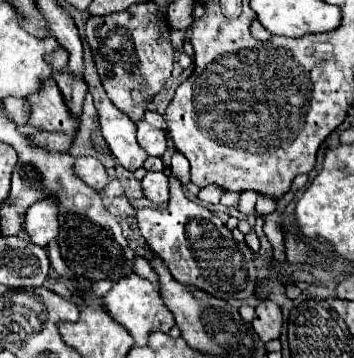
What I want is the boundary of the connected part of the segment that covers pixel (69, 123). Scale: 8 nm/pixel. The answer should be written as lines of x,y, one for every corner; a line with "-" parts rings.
46,82
46,86
42,86
42,90
32,94
28,100
32,104
28,124
42,126
46,132
62,132
72,138
76,136
80,118
68,110
56,82

